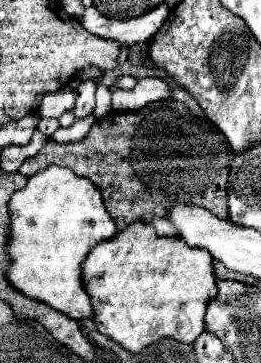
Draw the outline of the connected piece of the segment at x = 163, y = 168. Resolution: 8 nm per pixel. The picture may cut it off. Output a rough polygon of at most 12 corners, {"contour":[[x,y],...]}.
{"contour":[[164,99],[48,141],[18,171],[96,183],[118,233],[176,237],[168,203],[216,217],[234,151]]}

